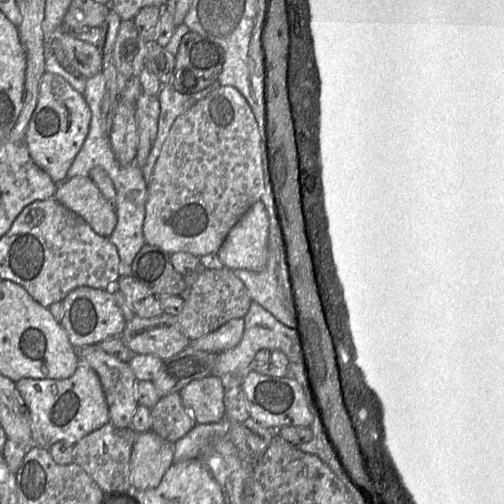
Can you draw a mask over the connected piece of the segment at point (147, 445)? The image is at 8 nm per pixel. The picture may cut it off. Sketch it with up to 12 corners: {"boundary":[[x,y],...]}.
{"boundary":[[138,433],[130,490],[156,488],[173,463],[172,443]]}

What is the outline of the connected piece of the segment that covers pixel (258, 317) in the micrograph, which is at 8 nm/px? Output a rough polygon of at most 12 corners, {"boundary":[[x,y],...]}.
{"boundary":[[251,301],[242,339],[212,376],[247,374],[259,350],[280,350],[306,396],[297,330]]}

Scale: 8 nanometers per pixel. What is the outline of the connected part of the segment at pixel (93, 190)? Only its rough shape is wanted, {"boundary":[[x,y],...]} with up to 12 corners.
{"boundary":[[90,177],[60,183],[55,199],[108,238],[116,212]]}

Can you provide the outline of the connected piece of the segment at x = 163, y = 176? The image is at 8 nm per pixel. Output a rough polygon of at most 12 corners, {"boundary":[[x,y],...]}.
{"boundary":[[235,87],[176,118],[147,181],[145,242],[217,254],[261,199]]}

